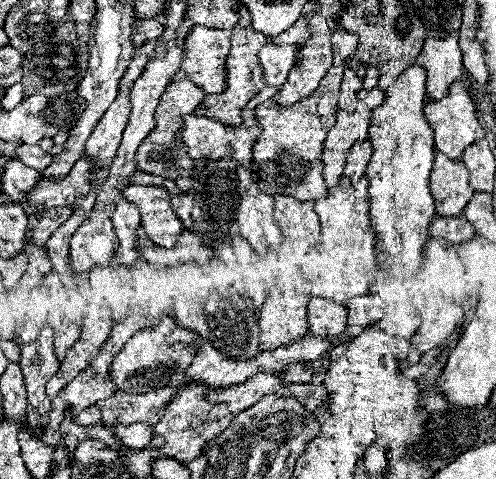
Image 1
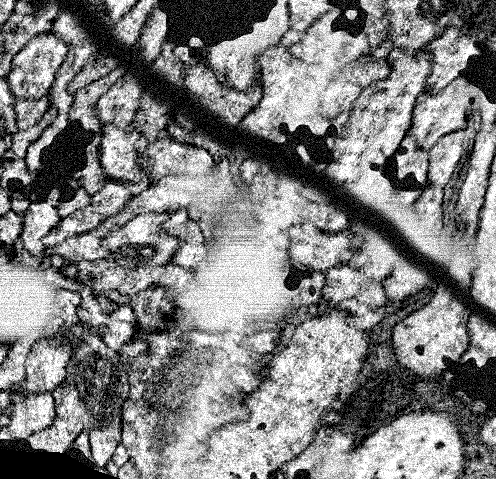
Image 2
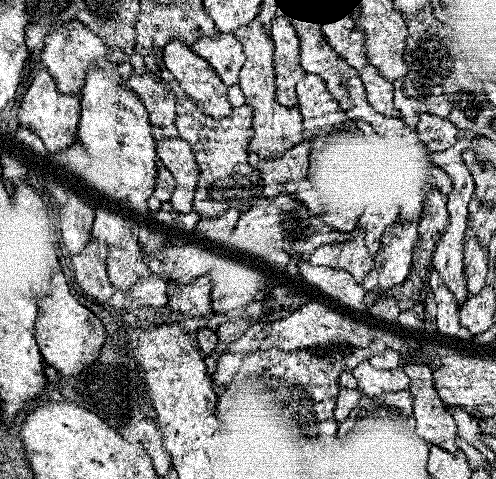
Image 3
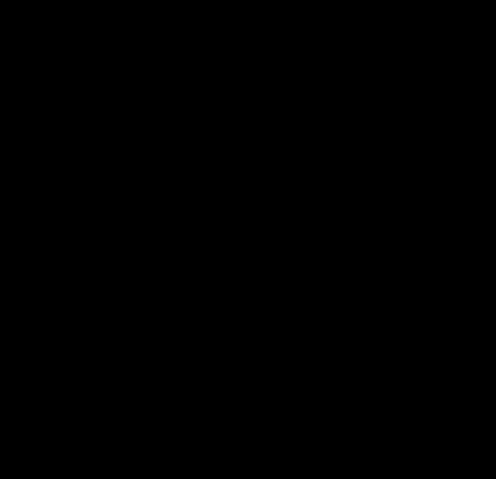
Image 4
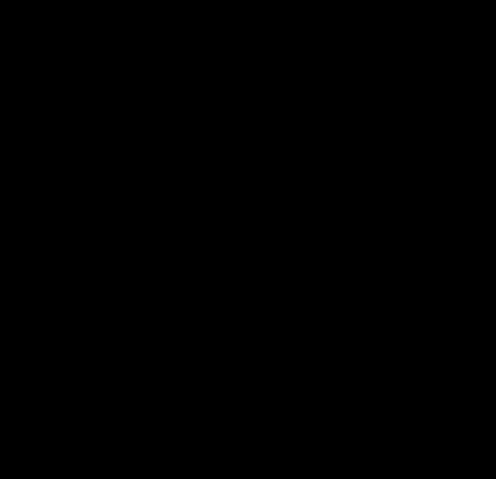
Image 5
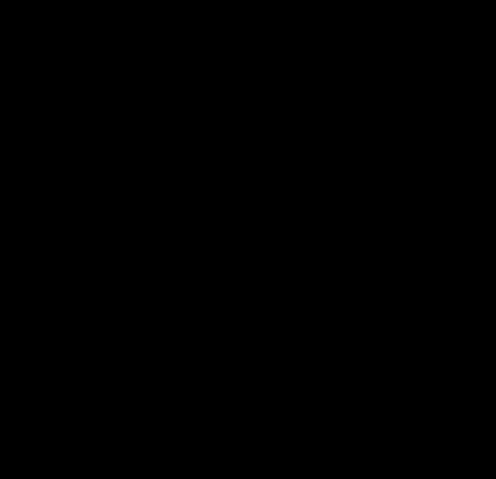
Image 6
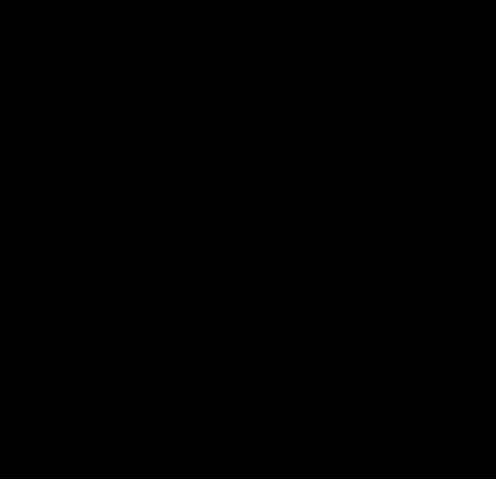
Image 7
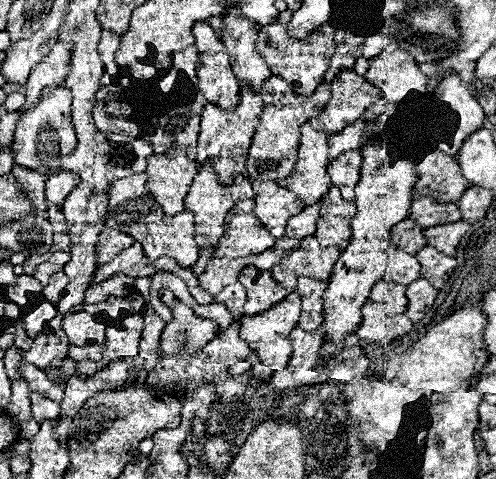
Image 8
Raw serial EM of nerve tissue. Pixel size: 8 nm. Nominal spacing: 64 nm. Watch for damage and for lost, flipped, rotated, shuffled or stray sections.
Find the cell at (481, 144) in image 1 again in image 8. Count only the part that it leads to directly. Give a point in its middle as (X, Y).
(478, 157)

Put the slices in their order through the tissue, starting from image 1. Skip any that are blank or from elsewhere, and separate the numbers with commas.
1, 2, 3, 8

